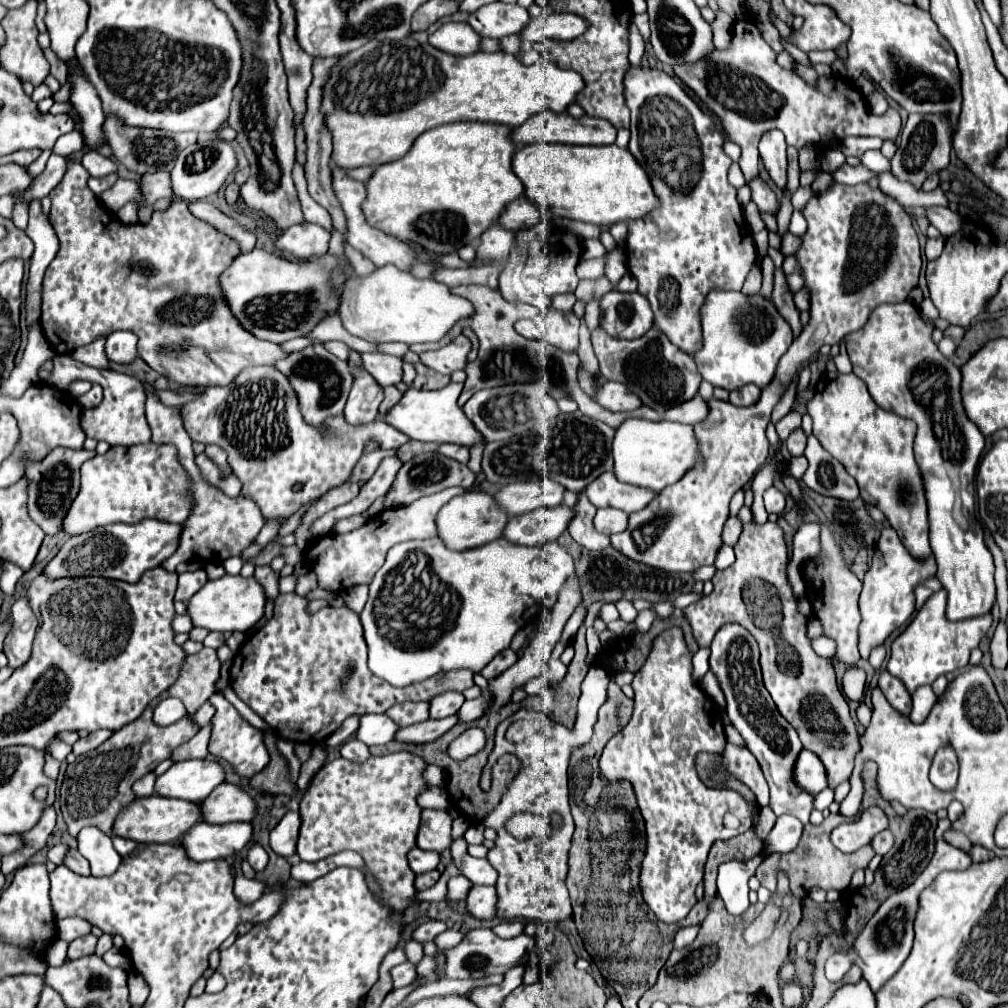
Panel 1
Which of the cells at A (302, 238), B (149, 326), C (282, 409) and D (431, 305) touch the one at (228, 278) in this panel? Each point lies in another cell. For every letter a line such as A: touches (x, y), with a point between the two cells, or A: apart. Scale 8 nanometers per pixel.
A: touches (314, 256)
B: touches (232, 311)
C: apart
D: touches (338, 299)

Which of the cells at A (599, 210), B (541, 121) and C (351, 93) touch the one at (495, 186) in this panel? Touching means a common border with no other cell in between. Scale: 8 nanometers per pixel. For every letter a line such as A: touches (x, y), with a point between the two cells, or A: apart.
A: touches (515, 173)
B: touches (511, 138)
C: touches (440, 125)

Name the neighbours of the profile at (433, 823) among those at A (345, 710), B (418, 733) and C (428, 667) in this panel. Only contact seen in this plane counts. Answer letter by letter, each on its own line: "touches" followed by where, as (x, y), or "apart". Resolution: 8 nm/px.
A: apart
B: apart
C: apart

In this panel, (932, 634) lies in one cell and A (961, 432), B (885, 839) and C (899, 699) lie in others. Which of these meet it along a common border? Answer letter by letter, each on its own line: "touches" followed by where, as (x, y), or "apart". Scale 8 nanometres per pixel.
A: touches (959, 620)
B: apart
C: touches (898, 679)

